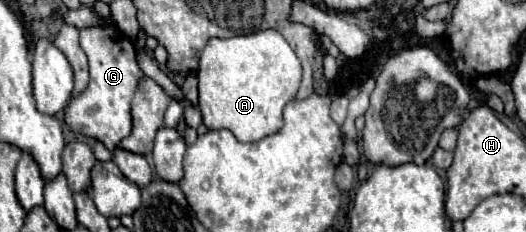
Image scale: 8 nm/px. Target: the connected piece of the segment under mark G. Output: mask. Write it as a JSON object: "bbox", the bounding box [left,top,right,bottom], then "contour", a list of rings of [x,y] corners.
{"bbox":[65,25,143,149],"contour":[[[115,25],[81,29],[81,47],[89,59],[89,85],[73,97],[65,109],[65,123],[81,135],[101,141],[107,149],[115,149],[121,139],[131,133],[131,99],[143,71],[135,59],[133,41]]]}

